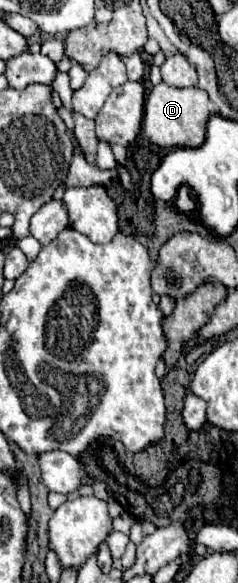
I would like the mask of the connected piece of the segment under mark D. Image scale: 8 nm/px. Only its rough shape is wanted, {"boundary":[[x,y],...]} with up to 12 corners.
{"boundary":[[156,85],[144,135],[160,147],[200,147],[212,115],[198,87]]}

